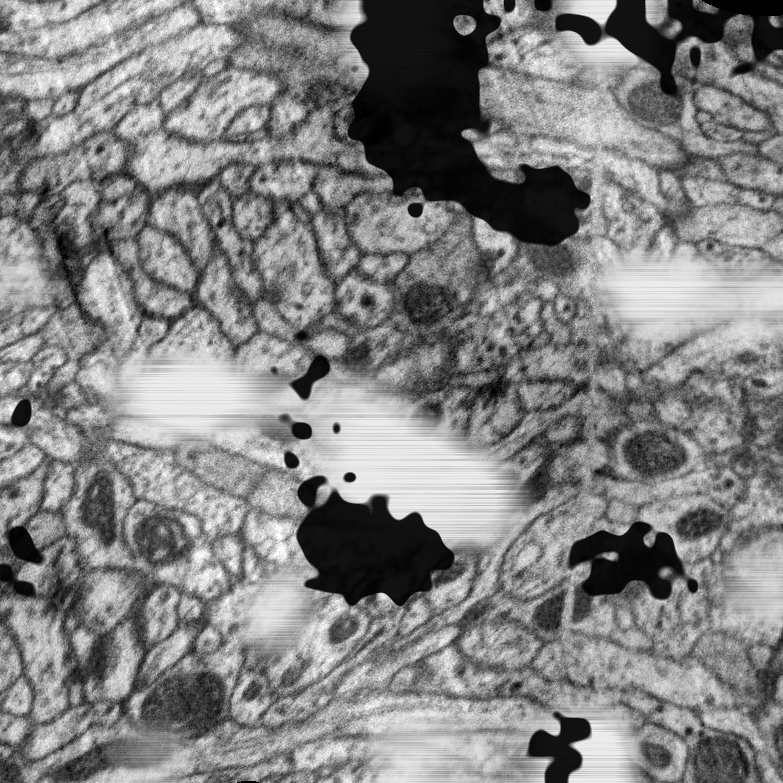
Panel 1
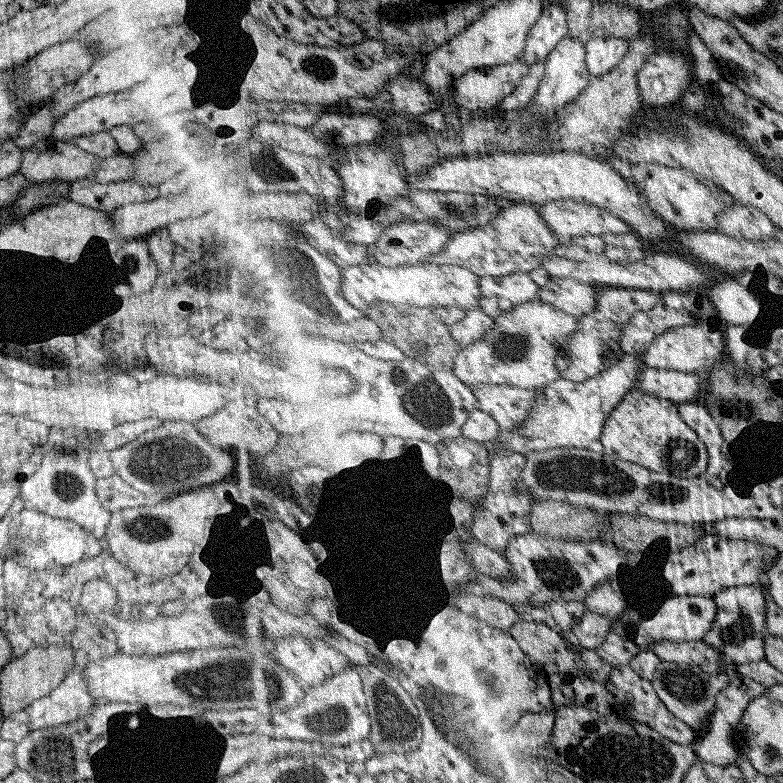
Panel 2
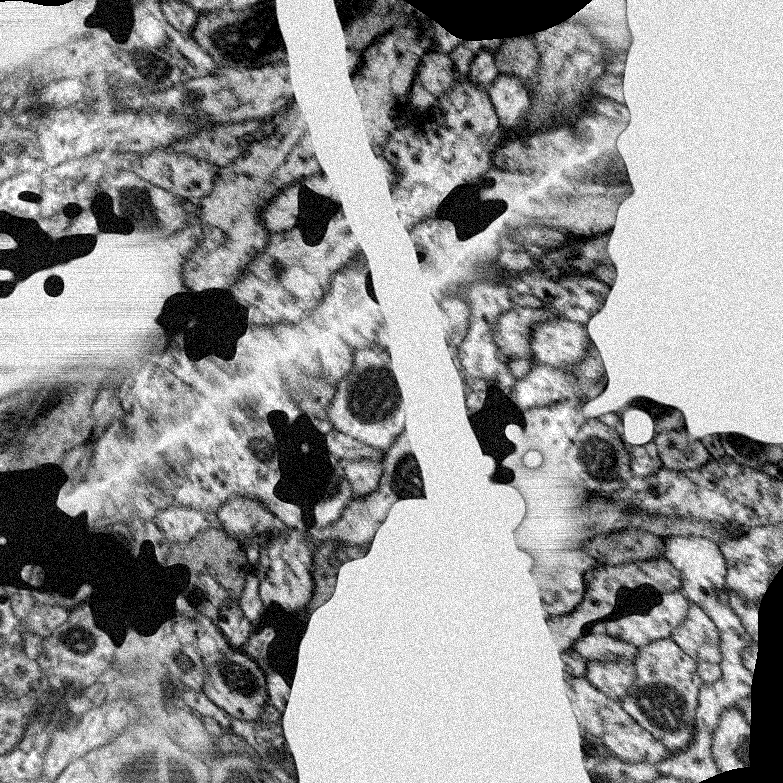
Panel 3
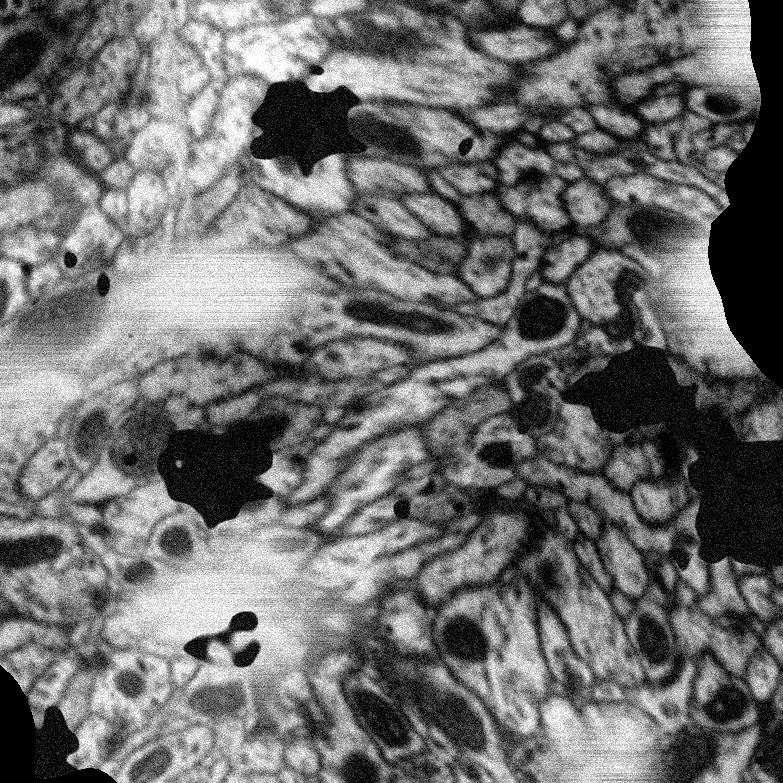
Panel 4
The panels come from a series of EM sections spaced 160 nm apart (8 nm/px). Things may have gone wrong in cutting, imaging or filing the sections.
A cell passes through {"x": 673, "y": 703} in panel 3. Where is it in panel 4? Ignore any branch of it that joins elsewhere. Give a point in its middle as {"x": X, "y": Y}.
{"x": 650, "y": 627}

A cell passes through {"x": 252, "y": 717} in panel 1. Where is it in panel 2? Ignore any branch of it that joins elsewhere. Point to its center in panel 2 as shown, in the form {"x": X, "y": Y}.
{"x": 572, "y": 726}

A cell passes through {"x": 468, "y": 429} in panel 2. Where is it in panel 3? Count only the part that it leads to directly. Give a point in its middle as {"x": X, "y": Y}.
{"x": 364, "y": 475}

